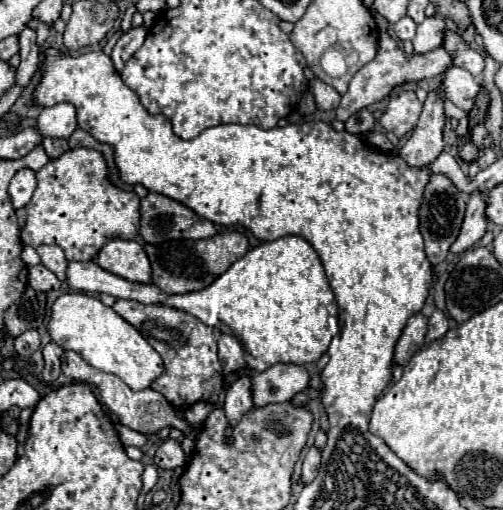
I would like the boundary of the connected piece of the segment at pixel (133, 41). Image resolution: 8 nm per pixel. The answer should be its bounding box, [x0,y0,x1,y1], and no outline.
[111,27,145,71]

